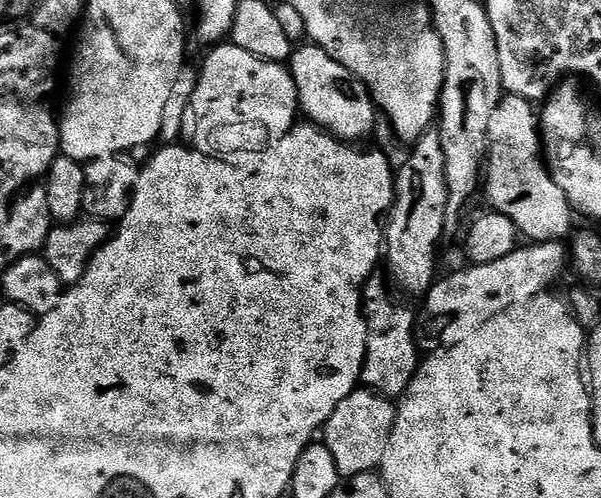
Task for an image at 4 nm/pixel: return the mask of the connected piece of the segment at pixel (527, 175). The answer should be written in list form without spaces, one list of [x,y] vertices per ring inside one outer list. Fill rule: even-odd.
[[[508,92],[504,96],[492,117],[485,187],[486,183],[487,197],[495,204],[492,206],[499,211],[514,210],[520,234],[524,238],[532,237],[543,242],[540,245],[524,244],[503,259],[493,259],[480,265],[471,263],[468,269],[459,269],[448,277],[440,276],[436,280],[425,297],[428,299],[427,313],[431,316],[432,327],[443,333],[442,340],[447,343],[459,341],[469,331],[481,327],[481,323],[493,319],[493,315],[501,315],[501,311],[510,305],[554,286],[551,284],[562,275],[567,265],[566,247],[559,241],[551,240],[555,236],[563,237],[570,231],[573,206],[563,186],[545,164],[537,109],[515,93]]]

